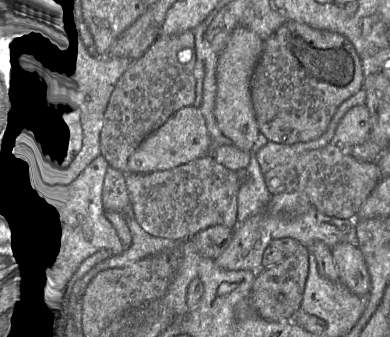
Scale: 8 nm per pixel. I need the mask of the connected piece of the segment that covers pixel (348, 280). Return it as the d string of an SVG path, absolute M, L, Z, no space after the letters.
M342 242L332 248L341 283L353 294L367 297L371 278L362 250L356 243Z

